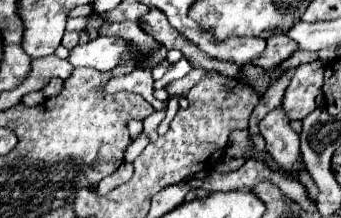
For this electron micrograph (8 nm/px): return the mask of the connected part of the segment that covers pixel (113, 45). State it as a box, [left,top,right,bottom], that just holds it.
[68,36,136,72]

